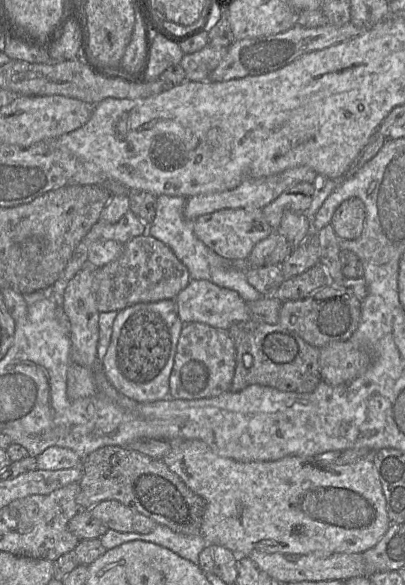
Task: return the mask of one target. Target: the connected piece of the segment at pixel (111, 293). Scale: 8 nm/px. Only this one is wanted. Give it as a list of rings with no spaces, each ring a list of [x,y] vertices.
[[[143,234],[123,244],[123,251],[117,259],[95,270],[96,307],[99,312],[119,312],[138,303],[175,299],[190,280],[187,267],[166,244]]]

